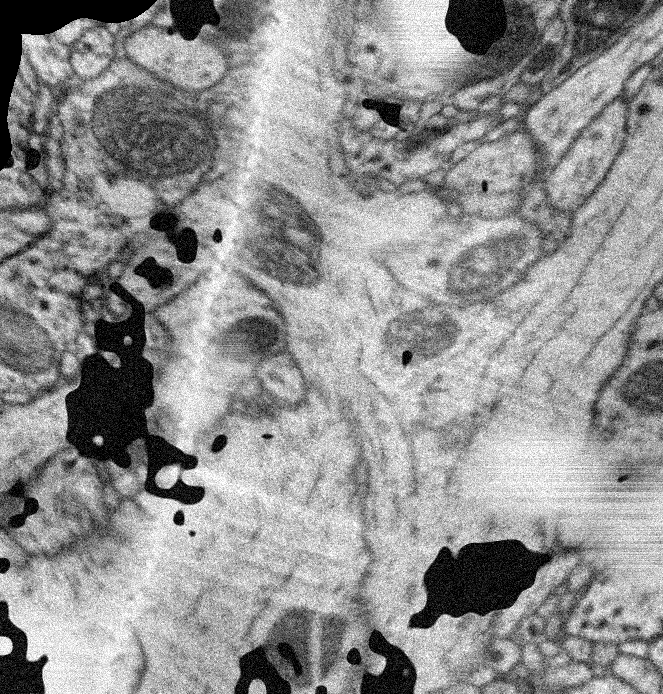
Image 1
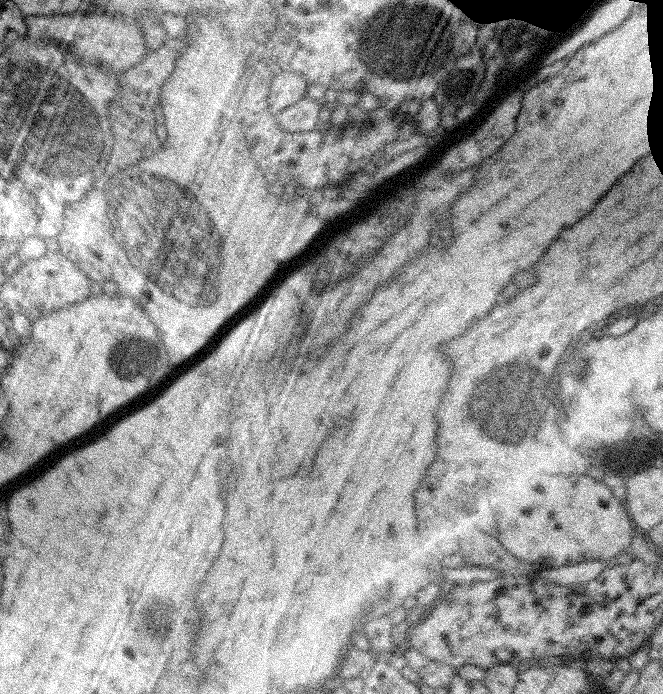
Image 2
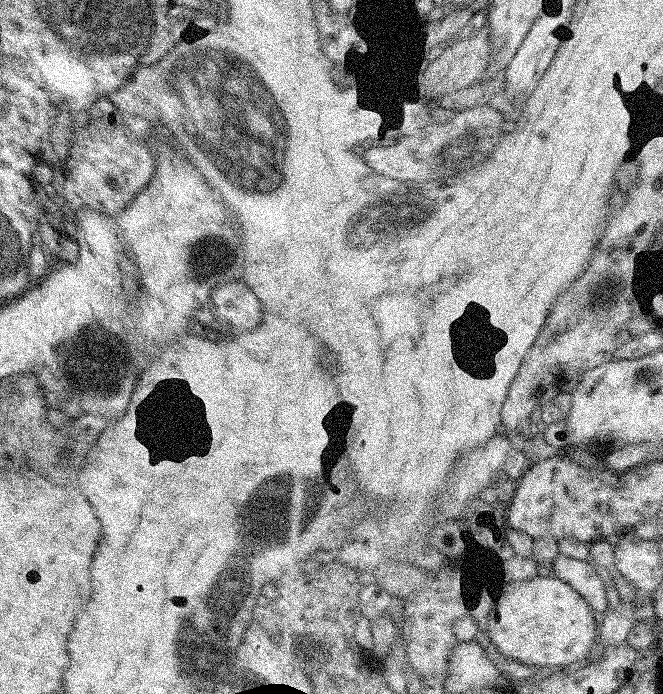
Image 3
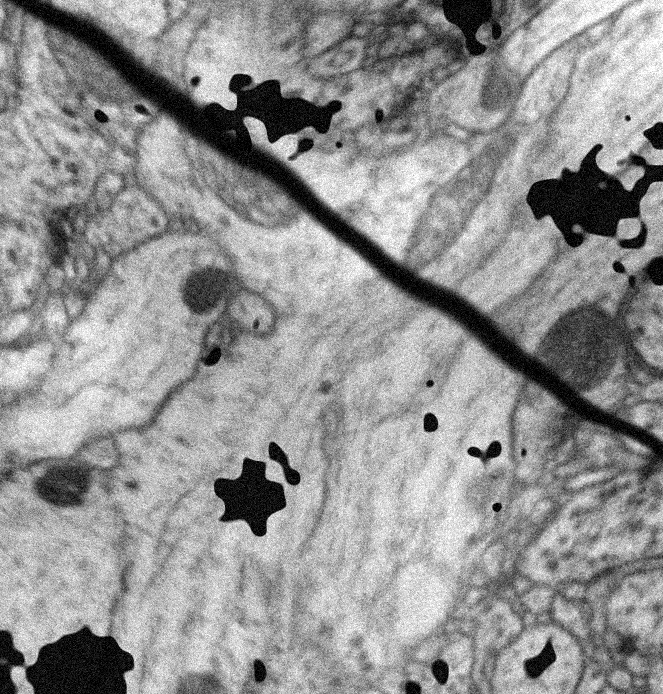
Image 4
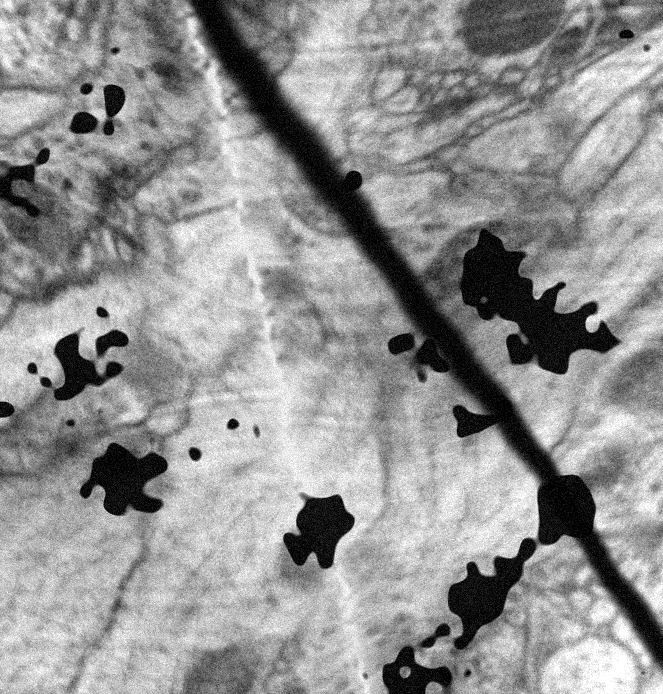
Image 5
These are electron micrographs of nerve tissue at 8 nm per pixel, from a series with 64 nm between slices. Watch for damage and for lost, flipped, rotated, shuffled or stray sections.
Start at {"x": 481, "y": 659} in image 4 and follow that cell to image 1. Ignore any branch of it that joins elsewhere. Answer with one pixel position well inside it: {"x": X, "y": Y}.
{"x": 575, "y": 674}

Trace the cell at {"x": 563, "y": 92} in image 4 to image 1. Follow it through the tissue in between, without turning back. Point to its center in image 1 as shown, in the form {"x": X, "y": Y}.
{"x": 586, "y": 162}

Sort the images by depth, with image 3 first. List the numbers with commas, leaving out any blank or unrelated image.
3, 1, 5, 2, 4

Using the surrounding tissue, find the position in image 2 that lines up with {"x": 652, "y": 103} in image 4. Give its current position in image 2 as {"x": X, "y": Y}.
{"x": 605, "y": 153}

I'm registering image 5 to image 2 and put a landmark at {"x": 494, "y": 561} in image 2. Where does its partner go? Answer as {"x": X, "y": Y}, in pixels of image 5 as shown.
{"x": 622, "y": 526}

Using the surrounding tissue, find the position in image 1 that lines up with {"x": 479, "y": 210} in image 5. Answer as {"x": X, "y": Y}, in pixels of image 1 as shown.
{"x": 476, "y": 227}

